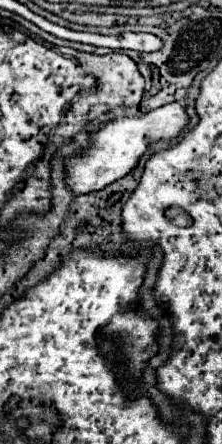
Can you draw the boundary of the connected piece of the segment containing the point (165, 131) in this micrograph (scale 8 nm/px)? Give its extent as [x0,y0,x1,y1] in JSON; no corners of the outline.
[66,101,190,195]

